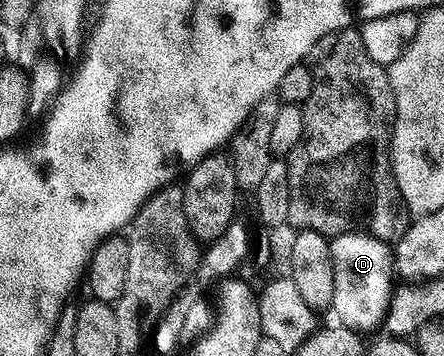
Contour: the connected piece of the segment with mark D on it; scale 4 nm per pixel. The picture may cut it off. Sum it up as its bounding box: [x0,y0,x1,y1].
[329,233,395,331]

